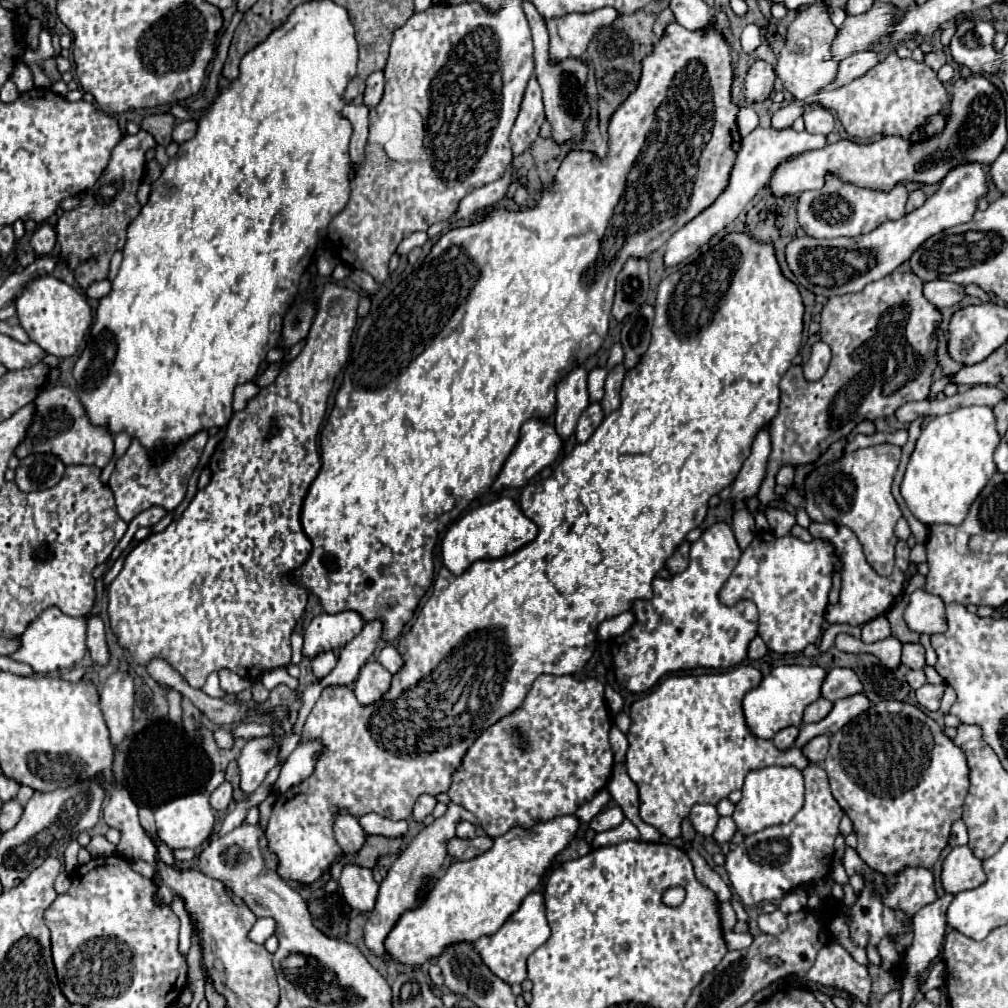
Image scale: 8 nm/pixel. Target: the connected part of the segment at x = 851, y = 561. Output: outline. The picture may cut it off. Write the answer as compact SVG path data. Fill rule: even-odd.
M810 523L808 527L810 535L812 537L818 537L818 539L826 539L826 541L832 541L834 547L836 547L836 555L842 559L844 563L844 569L842 569L842 591L840 591L840 601L838 605L830 605L826 609L826 619L830 623L848 623L848 625L864 625L868 623L870 619L876 619L878 615L884 615L894 599L902 593L902 587L904 587L904 573L908 569L908 563L910 563L910 549L906 545L906 541L898 541L896 543L896 563L894 563L894 571L892 575L888 577L882 577L878 575L870 563L866 561L864 553L862 553L862 547L860 547L860 541L858 537L854 535L854 531L850 531L846 525L836 525L836 523Z

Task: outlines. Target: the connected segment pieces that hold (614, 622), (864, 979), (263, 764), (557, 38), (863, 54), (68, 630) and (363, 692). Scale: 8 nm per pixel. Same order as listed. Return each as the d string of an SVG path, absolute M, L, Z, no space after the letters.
M624 611L622 615L616 615L614 619L606 619L600 627L598 627L598 639L606 641L610 637L618 637L622 635L630 625L634 623L634 615L630 611Z
M826 945L818 951L818 959L800 979L842 989L856 995L862 1003L868 1003L870 975L866 967L858 965L842 945Z
M272 735L248 739L238 757L238 769L242 779L240 789L244 793L252 793L264 781L268 771L278 765L278 753L280 745L274 741Z
M604 7L592 13L570 13L564 17L546 19L546 27L550 31L550 63L582 57L594 33L604 25L612 25L616 17L618 11Z
M870 49L854 53L852 57L848 57L840 63L836 77L826 85L826 89L834 91L834 89L840 89L840 87L852 83L854 79L862 77L868 69L872 69L876 63L878 63L878 53L872 53Z
M48 607L36 621L32 621L26 633L20 637L22 645L12 659L28 663L38 675L54 675L62 669L76 665L86 653L86 617L64 615L58 607Z
M366 663L364 669L360 669L354 687L354 695L358 703L362 705L378 703L378 699L382 699L382 695L390 689L390 681L392 675L380 663Z

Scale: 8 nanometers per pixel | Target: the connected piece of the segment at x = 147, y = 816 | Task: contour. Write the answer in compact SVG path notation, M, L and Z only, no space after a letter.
M140 809L140 825L144 827L146 833L156 833L156 827L154 827L154 815L150 809Z

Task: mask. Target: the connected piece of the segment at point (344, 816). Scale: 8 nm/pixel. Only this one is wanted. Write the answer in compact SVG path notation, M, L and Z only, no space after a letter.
M338 811L334 817L334 837L344 853L352 853L364 845L366 833L358 825L356 817L352 817L350 813Z

